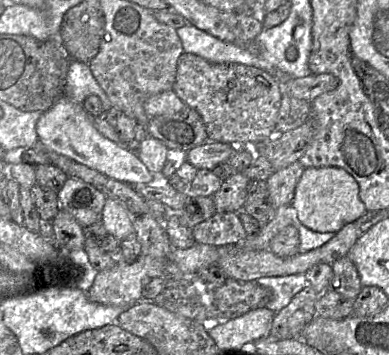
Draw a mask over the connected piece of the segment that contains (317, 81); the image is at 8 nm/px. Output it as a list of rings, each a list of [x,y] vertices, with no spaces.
[[[322,73],[290,79],[282,87],[285,94],[311,102],[319,95],[335,89],[337,85],[338,79],[335,76]]]

